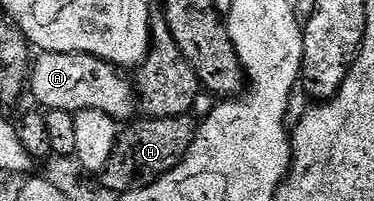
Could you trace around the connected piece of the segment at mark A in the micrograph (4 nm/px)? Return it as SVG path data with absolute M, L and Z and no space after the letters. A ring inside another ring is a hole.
M44 52L30 66L30 94L45 111L65 110L76 114L82 110L106 112L117 120L132 120L138 114L138 95L133 83L123 78L111 62L104 62L93 54L63 54Z

